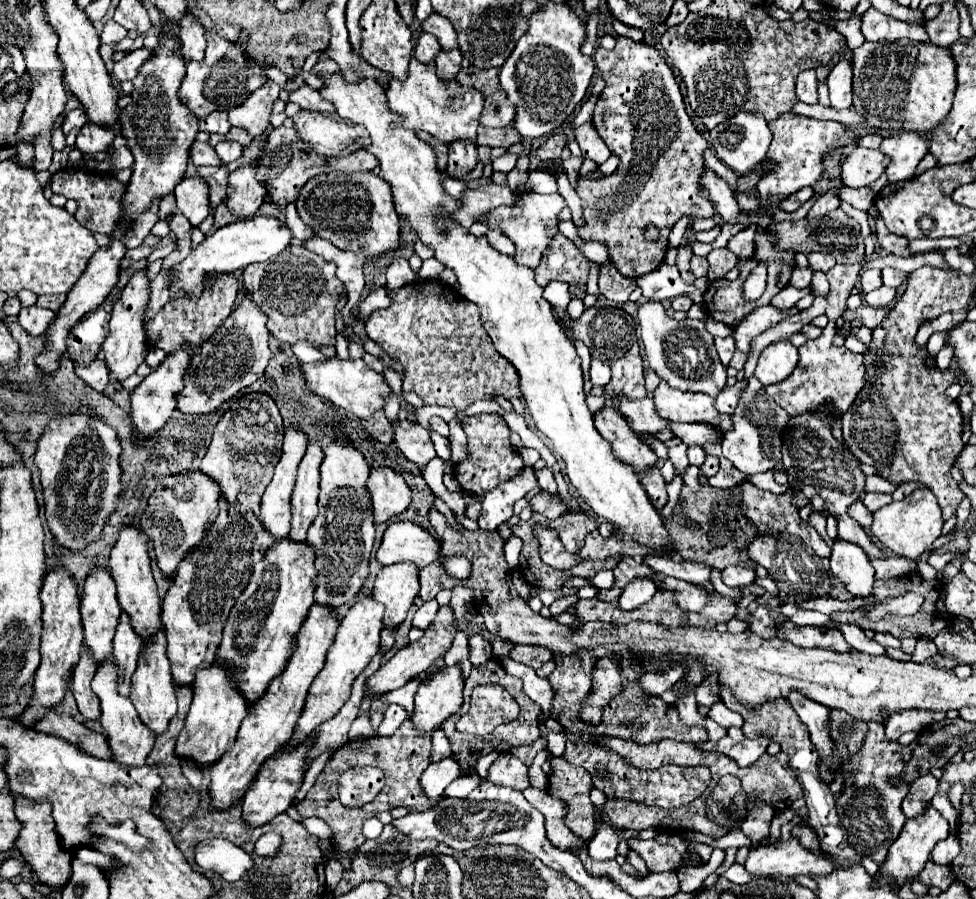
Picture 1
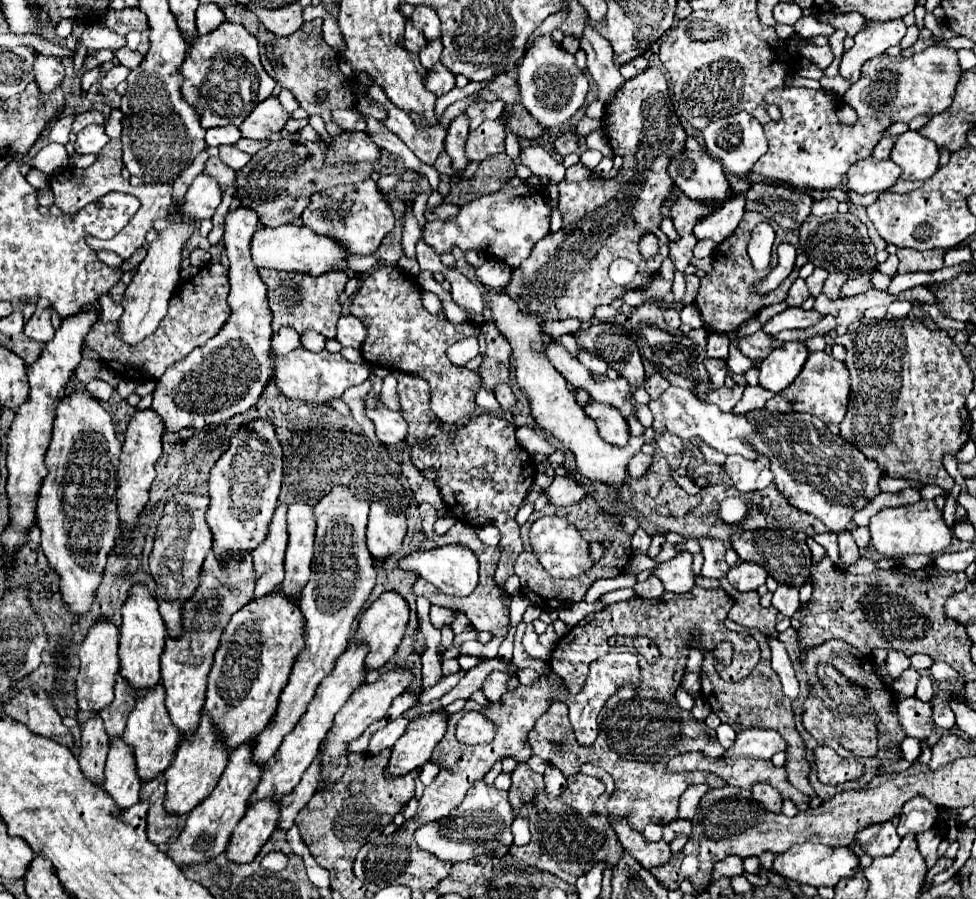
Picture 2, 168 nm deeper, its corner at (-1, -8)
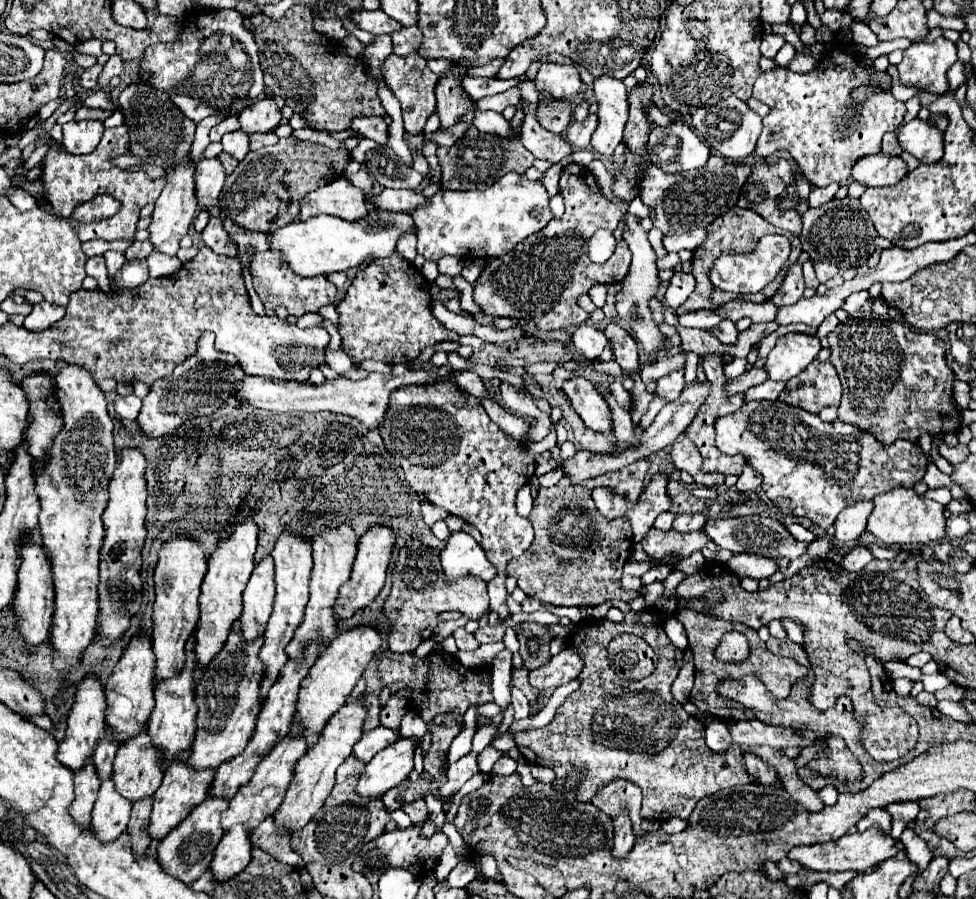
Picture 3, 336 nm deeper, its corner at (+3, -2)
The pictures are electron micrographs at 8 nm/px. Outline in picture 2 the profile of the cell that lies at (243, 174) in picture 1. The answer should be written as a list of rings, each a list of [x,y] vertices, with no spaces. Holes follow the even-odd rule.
[[[237,208],[231,210],[225,218],[225,236],[223,244],[229,258],[229,306],[231,306],[231,318],[221,328],[217,336],[207,340],[203,346],[195,348],[189,356],[167,368],[167,372],[159,378],[157,390],[153,392],[153,410],[161,416],[167,432],[179,432],[183,428],[191,430],[203,430],[213,424],[227,422],[235,414],[247,412],[261,396],[263,388],[267,386],[271,378],[271,310],[267,304],[267,286],[259,276],[259,268],[251,260],[251,238],[257,230],[257,214],[249,208]]]

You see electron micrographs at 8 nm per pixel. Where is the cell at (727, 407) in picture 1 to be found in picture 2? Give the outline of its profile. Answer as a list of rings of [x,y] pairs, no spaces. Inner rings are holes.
[[[747,386],[745,392],[743,392],[743,398],[737,402],[737,406],[733,408],[735,414],[747,414],[751,410],[757,410],[757,408],[763,408],[765,402],[769,398],[773,398],[775,394],[761,388],[761,386]]]

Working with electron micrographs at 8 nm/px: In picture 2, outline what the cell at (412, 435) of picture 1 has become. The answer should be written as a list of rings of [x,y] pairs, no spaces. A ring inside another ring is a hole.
[[[373,376],[373,386],[365,398],[365,412],[367,418],[375,424],[375,434],[379,442],[389,446],[405,440],[408,424],[399,412],[393,412],[379,402],[381,382],[383,380],[379,376]]]

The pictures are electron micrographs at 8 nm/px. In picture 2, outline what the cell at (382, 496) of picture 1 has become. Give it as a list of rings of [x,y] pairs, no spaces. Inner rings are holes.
[[[373,502],[367,524],[367,548],[379,562],[399,552],[407,532],[407,520],[403,514],[393,514],[385,504]]]

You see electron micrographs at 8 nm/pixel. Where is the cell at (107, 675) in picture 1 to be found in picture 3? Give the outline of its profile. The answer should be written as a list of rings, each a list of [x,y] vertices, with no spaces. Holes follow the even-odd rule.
[[[111,778],[103,780],[91,820],[91,828],[97,838],[103,842],[111,842],[113,838],[117,838],[127,828],[129,812],[131,802],[117,792],[115,782]]]

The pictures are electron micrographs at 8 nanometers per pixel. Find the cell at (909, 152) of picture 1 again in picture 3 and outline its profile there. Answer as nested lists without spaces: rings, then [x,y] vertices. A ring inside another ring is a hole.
[[[915,118],[901,126],[897,140],[905,152],[915,156],[921,164],[935,164],[943,156],[943,136],[935,126]]]

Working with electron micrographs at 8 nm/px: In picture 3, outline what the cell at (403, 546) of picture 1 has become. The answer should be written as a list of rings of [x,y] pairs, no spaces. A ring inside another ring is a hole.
[[[451,532],[445,548],[439,552],[439,560],[443,566],[443,576],[449,582],[455,582],[463,576],[479,576],[489,582],[497,570],[487,560],[485,550],[475,542],[467,532]]]

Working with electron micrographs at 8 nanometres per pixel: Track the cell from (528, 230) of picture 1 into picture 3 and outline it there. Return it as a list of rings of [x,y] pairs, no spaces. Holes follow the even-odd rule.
[[[505,174],[487,190],[439,190],[425,206],[413,210],[411,216],[419,238],[417,252],[435,262],[447,254],[461,258],[505,256],[521,240],[545,228],[553,218],[549,212],[549,194],[545,186],[541,182],[529,182],[521,174]]]

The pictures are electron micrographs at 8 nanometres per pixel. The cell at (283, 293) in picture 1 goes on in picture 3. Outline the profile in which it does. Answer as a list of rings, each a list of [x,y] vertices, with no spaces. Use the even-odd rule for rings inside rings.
[[[273,252],[255,254],[253,264],[251,264],[251,276],[253,276],[253,288],[259,294],[263,306],[267,310],[277,310],[279,306],[285,306],[287,312],[297,318],[307,312],[319,312],[319,308],[325,304],[333,304],[335,294],[337,294],[337,286],[327,276],[301,278],[301,276],[293,274],[291,270],[285,270],[279,264],[277,254],[273,254]]]

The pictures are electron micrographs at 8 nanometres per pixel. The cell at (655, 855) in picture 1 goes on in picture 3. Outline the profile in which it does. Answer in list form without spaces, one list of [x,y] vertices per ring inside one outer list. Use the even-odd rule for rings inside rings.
[[[617,780],[611,782],[609,786],[601,788],[601,792],[591,800],[601,812],[605,812],[611,818],[617,818],[619,814],[627,812],[633,824],[633,834],[635,838],[645,836],[645,830],[641,828],[641,816],[639,816],[639,808],[641,808],[641,790],[637,788],[637,784],[633,782],[625,782],[625,780]]]

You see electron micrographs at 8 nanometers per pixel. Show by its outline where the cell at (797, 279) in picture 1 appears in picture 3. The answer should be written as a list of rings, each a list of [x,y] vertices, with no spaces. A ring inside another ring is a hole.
[[[793,264],[783,280],[783,284],[779,286],[779,290],[775,292],[775,296],[771,298],[775,302],[775,306],[785,306],[785,304],[795,304],[797,300],[801,300],[805,290],[803,284],[803,276],[801,276],[801,264]]]

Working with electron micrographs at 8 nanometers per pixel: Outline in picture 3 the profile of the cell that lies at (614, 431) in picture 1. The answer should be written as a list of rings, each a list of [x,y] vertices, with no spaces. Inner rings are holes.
[[[571,378],[563,384],[565,394],[569,396],[571,406],[581,416],[587,428],[601,434],[613,432],[613,420],[611,410],[601,394],[597,394],[595,384],[585,378]]]

